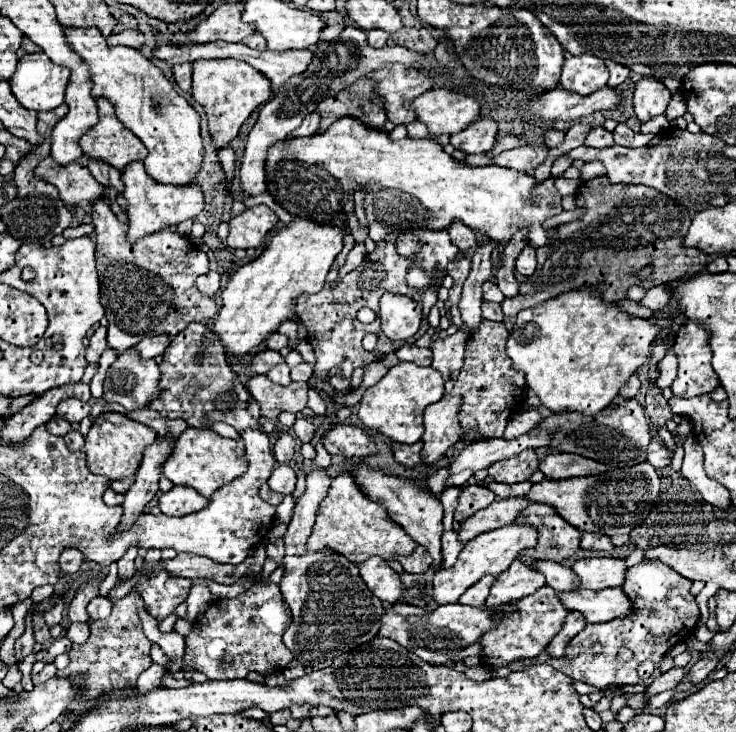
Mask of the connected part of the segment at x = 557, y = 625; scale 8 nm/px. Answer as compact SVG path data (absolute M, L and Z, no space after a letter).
M542 586L538 592L520 598L518 602L510 604L510 608L506 610L506 616L498 620L496 628L492 632L486 632L486 636L482 636L478 640L478 644L482 644L482 662L500 668L506 666L512 660L518 658L534 658L538 656L548 644L550 640L558 634L558 630L562 628L564 620L566 620L566 608L562 608L562 602L556 596L556 590L550 586Z

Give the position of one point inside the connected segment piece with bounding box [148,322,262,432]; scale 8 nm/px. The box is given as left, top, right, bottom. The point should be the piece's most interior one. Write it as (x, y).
(201, 394)

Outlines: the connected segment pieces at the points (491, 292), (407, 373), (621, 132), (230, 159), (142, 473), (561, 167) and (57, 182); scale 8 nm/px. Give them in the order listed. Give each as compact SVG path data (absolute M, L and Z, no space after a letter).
M486 280L486 284L482 284L482 292L484 292L484 300L488 300L488 302L502 302L504 300L504 294L492 280Z
M400 362L388 370L388 374L372 388L368 388L360 400L358 418L360 422L376 430L394 442L402 444L414 444L422 438L424 426L422 426L422 414L424 408L432 402L438 402L444 396L444 380L438 370L434 368L422 368L414 362Z
M620 123L613 131L616 144L629 148L645 146L654 138L654 134L634 133L626 124Z
M226 146L226 148L220 148L218 150L218 160L220 160L220 164L222 164L222 168L224 168L224 172L226 172L226 182L228 182L228 186L230 186L230 182L232 182L232 176L234 176L234 150L230 148L230 146Z
M156 440L156 442L158 444L152 444L144 450L144 460L136 472L136 480L130 486L130 490L124 494L122 528L118 528L118 532L126 532L126 528L132 528L134 520L146 510L146 504L158 492L158 480L162 476L162 464L170 456L174 444L170 444L166 440Z
M560 156L558 160L554 160L550 176L552 176L552 178L558 178L558 176L562 176L562 174L564 174L564 172L566 172L570 166L572 166L572 160L570 160L568 156Z
M44 158L36 168L36 174L40 178L58 188L60 198L66 204L92 204L102 198L106 190L106 186L98 184L94 176L90 176L90 170L78 162L58 166L52 158Z

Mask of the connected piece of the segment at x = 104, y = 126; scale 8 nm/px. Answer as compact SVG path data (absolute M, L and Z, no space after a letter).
M96 98L96 104L100 120L80 138L84 154L96 160L106 160L118 170L122 170L130 162L144 160L148 154L144 144L116 118L110 100Z

